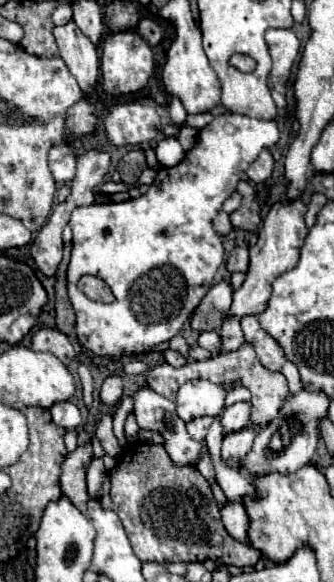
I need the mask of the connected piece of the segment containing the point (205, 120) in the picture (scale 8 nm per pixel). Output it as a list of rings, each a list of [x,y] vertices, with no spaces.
[[[197,113],[197,115],[189,115],[187,117],[187,123],[185,125],[189,125],[189,127],[195,127],[195,129],[203,129],[205,125],[209,125],[213,121],[213,113]]]

